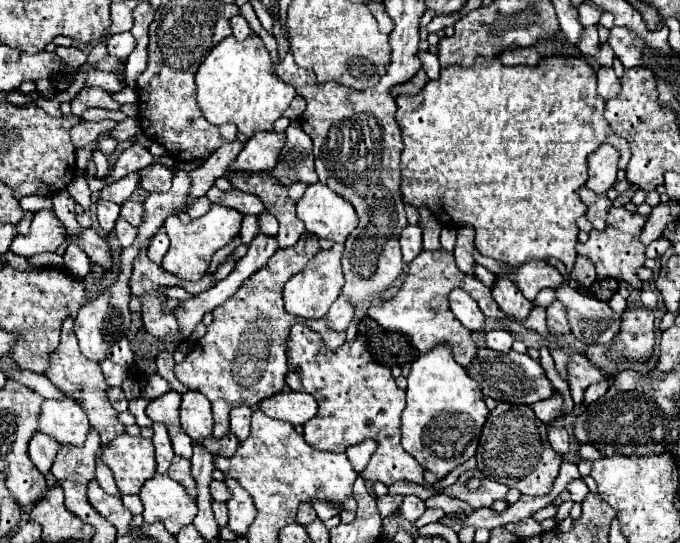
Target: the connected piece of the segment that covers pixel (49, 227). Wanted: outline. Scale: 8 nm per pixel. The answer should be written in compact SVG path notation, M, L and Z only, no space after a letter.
M39 210L33 216L27 236L17 236L11 244L11 252L19 256L35 256L41 252L55 252L65 242L63 222L53 210Z

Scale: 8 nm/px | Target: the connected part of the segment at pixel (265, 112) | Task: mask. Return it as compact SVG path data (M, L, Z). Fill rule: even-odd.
M233 36L225 38L197 70L197 102L203 116L215 126L231 122L247 138L261 130L273 130L273 122L281 118L295 96L291 84L275 78L275 64L259 36L249 36L243 42Z

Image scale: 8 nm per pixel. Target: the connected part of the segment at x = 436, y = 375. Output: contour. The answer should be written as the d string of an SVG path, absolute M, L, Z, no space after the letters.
M437 344L431 352L419 356L411 366L407 382L407 404L401 414L401 444L425 470L445 476L477 450L479 434L489 416L481 386L453 360L449 344Z

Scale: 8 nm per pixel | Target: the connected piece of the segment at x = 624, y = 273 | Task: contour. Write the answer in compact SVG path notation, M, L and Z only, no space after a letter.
M611 208L607 216L607 228L603 232L591 230L589 240L585 244L577 244L577 254L589 256L589 260L593 260L599 278L617 278L625 280L633 288L641 288L643 282L635 276L635 272L645 262L645 246L639 242L643 224L645 218L641 214L631 214L625 208Z

